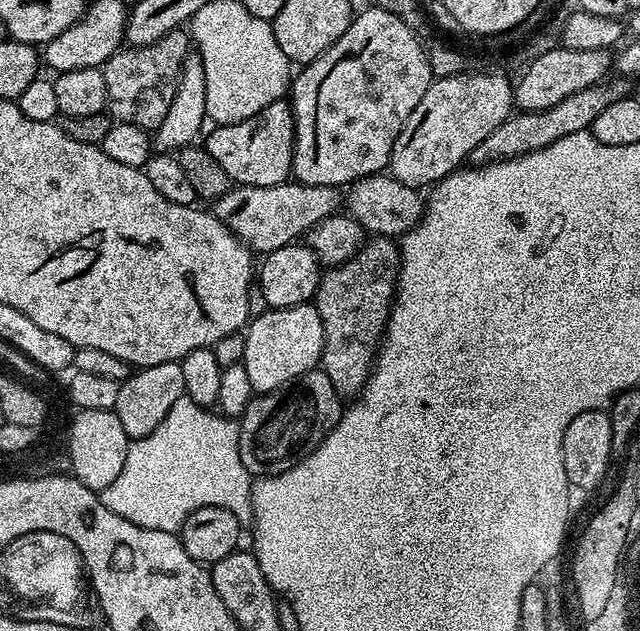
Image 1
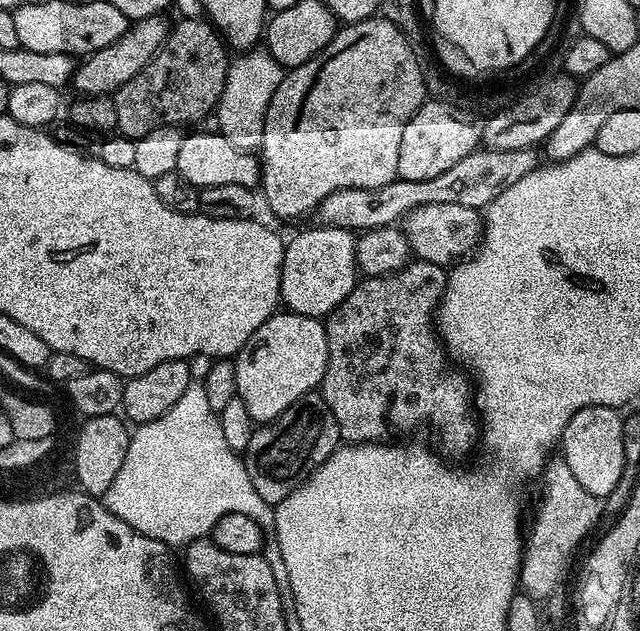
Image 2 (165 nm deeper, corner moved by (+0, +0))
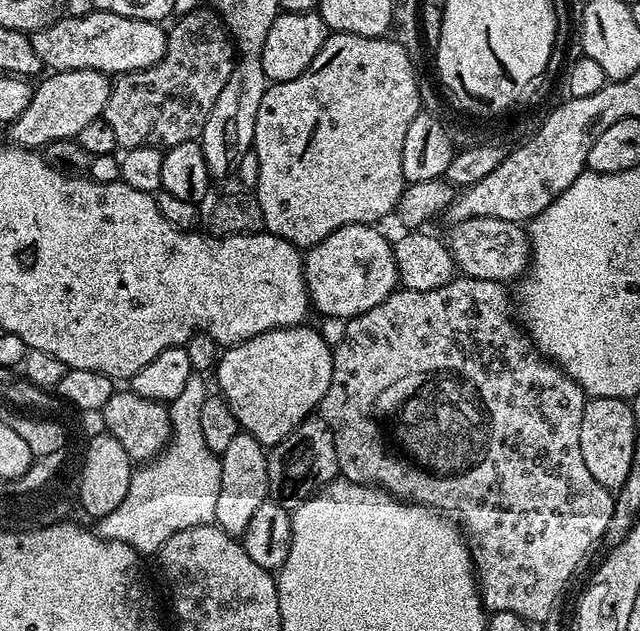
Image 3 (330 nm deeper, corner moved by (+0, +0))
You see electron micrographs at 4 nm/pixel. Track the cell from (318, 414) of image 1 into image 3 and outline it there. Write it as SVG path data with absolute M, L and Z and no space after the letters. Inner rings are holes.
M316 414L303 420L294 431L286 434L286 438L282 438L282 442L271 445L267 454L266 478L269 497L285 506L301 504L316 495L321 488L337 479L340 471L332 431Z

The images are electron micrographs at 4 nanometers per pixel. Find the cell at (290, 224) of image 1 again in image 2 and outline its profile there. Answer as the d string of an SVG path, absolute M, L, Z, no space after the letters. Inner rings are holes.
M481 147L466 154L462 162L454 162L450 170L438 174L438 178L425 180L391 180L381 188L347 188L336 190L322 198L314 213L315 223L322 228L342 228L347 232L359 234L375 228L387 228L403 221L404 216L418 206L430 206L438 202L454 202L454 206L470 206L477 210L488 207L502 190L514 186L518 178L526 178L538 166L536 148L522 150L498 150Z

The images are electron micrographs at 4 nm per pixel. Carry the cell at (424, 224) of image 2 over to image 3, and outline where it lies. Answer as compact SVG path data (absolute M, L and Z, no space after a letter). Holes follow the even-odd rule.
M470 218L457 220L451 225L446 243L457 269L463 275L479 280L515 281L528 270L532 254L532 241L520 224L506 222L502 218Z

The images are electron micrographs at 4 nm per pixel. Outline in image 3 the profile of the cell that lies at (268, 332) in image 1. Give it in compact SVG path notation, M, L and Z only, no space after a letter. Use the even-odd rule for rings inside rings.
M309 326L275 328L258 334L241 344L225 347L219 353L214 369L219 395L230 406L234 418L243 431L251 434L259 444L271 446L282 442L286 434L294 431L303 420L319 409L332 377L333 345L327 344Z

